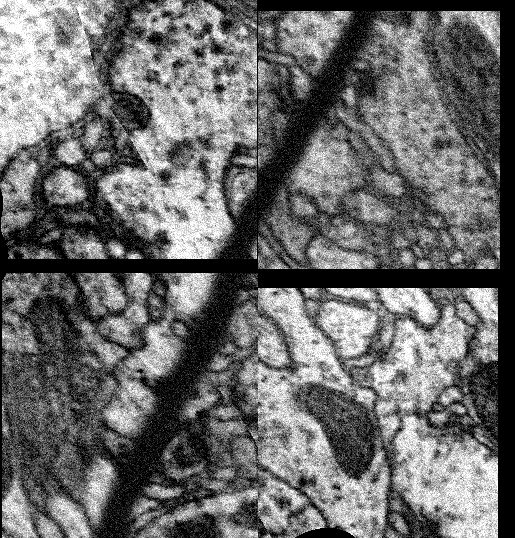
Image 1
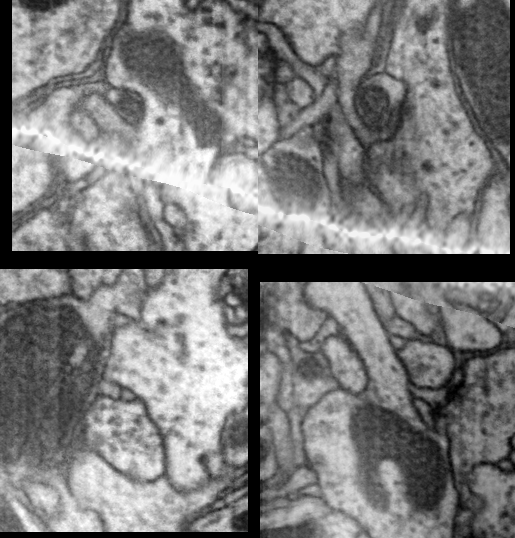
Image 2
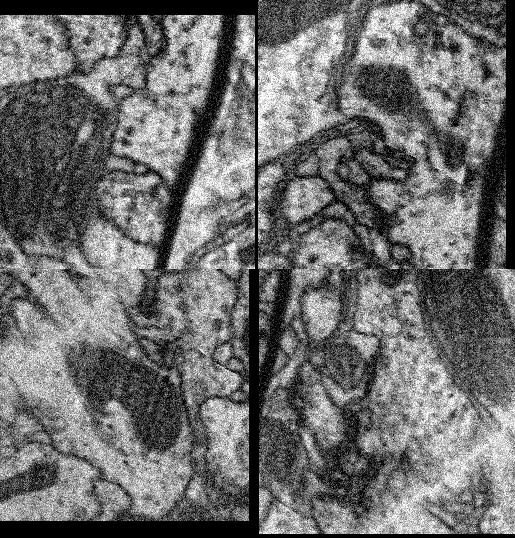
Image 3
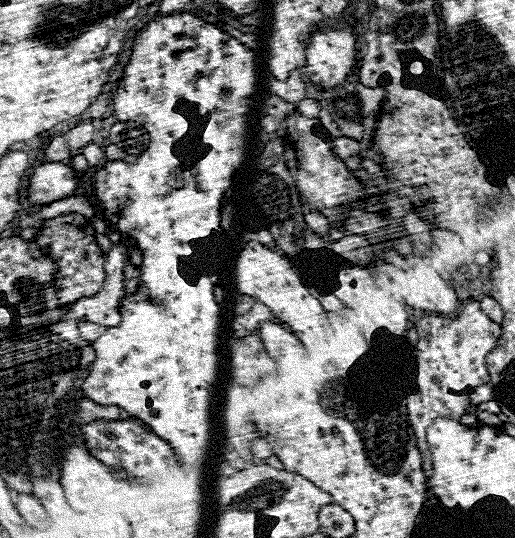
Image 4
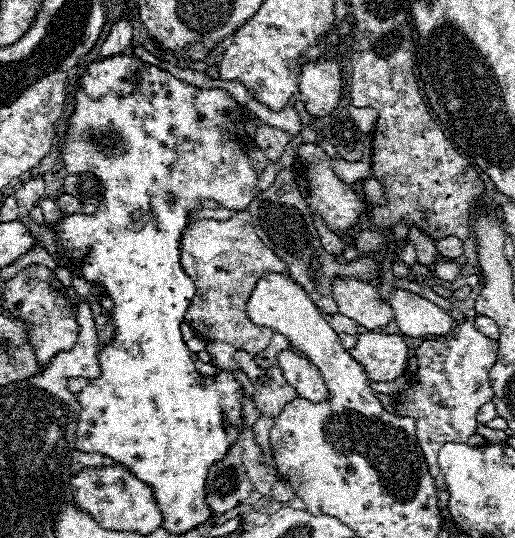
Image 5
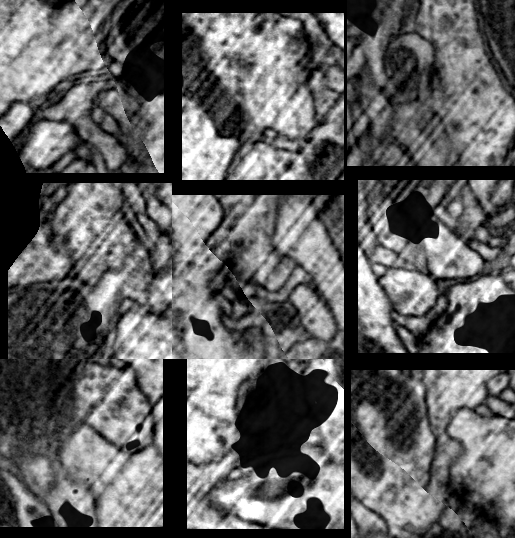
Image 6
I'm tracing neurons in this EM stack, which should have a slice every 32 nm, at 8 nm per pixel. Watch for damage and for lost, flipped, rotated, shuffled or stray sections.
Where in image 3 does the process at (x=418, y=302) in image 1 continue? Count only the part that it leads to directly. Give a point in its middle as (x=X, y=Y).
(x=412, y=526)

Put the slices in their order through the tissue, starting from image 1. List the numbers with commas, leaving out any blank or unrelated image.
1, 4, 5, 3, 2, 6

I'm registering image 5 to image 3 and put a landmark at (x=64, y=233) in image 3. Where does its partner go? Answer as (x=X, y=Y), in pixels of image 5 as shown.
(x=42, y=533)

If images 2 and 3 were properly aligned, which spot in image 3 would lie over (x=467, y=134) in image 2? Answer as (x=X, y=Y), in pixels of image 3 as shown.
(x=446, y=386)

